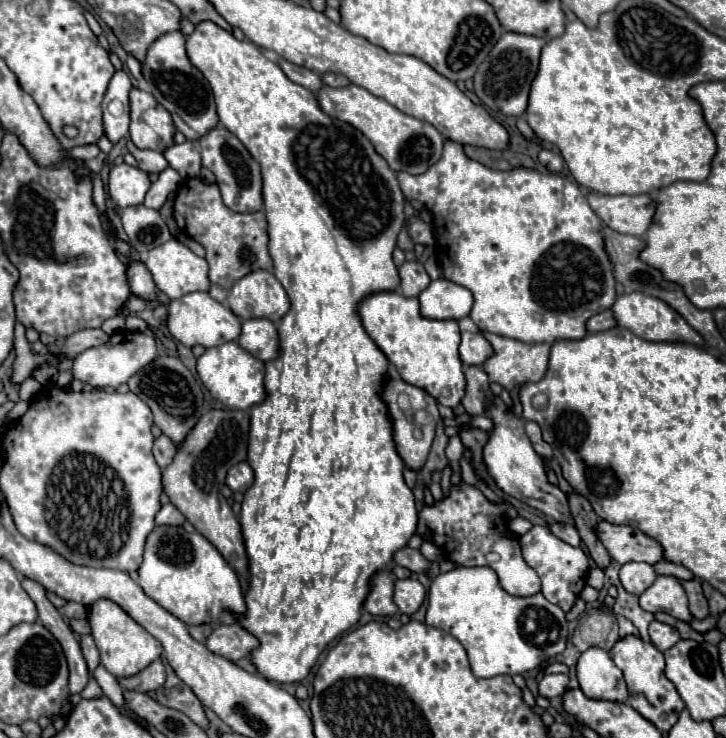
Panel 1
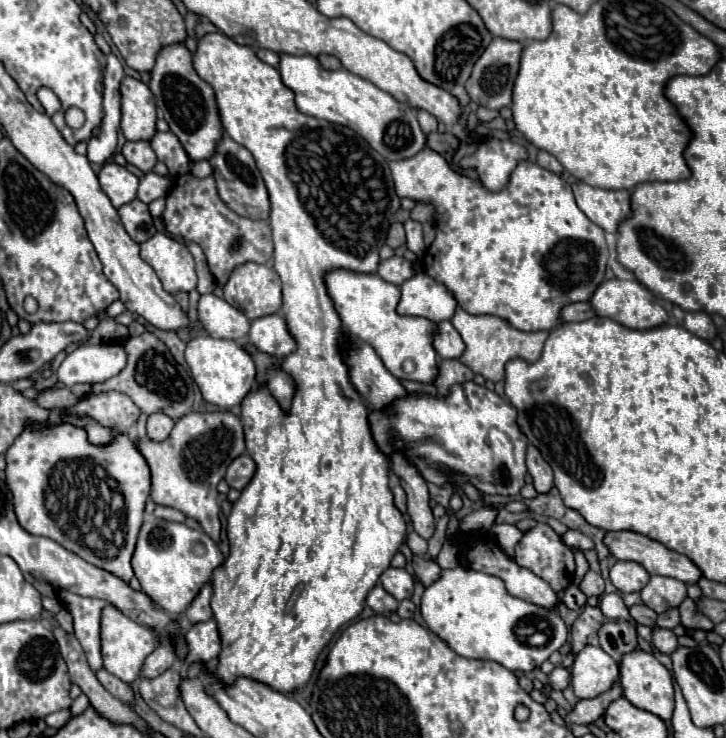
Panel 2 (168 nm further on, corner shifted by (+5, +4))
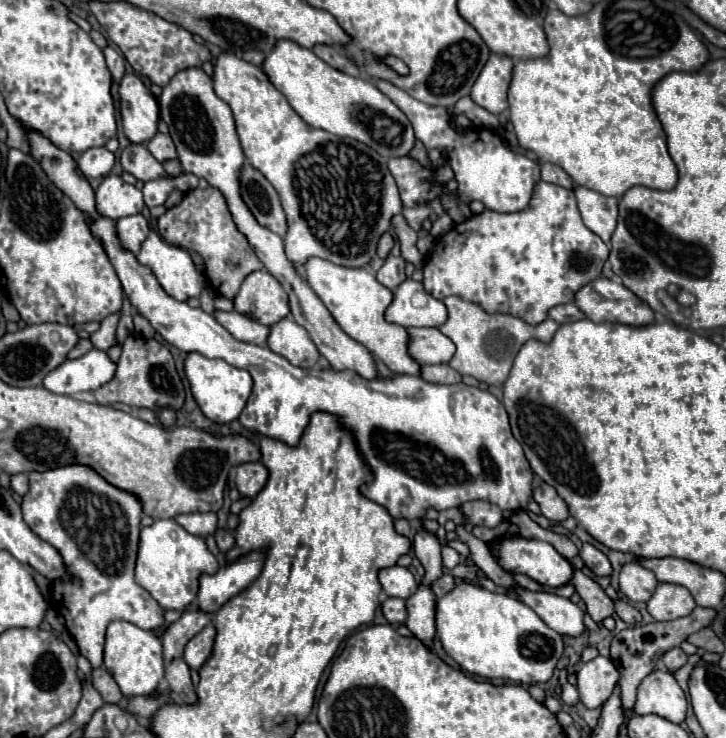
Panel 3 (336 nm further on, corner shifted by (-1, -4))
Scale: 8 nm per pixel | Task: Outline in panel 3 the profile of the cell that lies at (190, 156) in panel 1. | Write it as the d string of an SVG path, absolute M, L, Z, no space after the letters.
M156 133L148 143L146 143L146 149L162 163L166 159L174 159L176 157L176 147L170 139L170 135L164 135L164 133Z

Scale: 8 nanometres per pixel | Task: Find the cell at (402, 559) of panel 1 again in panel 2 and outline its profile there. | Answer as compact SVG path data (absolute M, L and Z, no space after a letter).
M414 555L414 559L412 559L412 569L414 569L416 577L422 581L424 587L428 587L434 579L438 579L438 575L440 575L440 571L442 571L436 561L428 561L428 559L424 559L422 555Z

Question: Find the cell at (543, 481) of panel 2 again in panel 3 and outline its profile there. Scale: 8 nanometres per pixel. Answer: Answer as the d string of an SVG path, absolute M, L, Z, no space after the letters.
M542 483L540 489L534 489L534 501L540 505L542 515L554 523L562 523L568 517L568 507L564 499L560 499L556 489L546 483Z

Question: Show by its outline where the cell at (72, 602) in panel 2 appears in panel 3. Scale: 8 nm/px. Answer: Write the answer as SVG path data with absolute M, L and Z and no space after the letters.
M68 465L68 467L50 469L44 473L28 473L28 477L30 477L30 491L22 501L24 521L40 539L44 539L54 549L58 549L66 565L66 577L56 579L52 585L52 591L54 591L52 603L54 607L60 607L56 611L64 617L66 629L74 637L80 653L90 661L92 667L100 667L102 653L104 653L104 633L110 621L126 619L146 631L156 631L164 625L164 609L152 599L152 595L146 589L142 589L134 581L142 503L132 493L112 487L96 471L84 465Z

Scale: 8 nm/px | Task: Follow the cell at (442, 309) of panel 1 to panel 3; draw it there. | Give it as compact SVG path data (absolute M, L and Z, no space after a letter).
M406 279L388 305L384 319L402 327L438 327L446 321L446 307L424 291L422 283Z

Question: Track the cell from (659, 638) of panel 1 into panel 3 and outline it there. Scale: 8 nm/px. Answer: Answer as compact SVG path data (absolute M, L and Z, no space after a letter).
M674 647L674 649L670 649L668 653L664 653L662 661L664 661L664 665L668 667L668 671L670 671L670 673L676 673L682 665L686 665L688 655L686 655L680 647Z

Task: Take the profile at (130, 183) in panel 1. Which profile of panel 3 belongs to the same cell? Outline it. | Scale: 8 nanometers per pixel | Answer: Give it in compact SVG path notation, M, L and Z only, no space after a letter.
M108 175L96 189L96 211L102 217L118 221L128 215L136 215L144 209L142 191L128 185L118 175Z

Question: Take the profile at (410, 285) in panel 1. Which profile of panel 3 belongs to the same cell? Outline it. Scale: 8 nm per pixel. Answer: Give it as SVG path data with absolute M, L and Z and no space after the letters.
M388 255L384 265L376 271L376 279L388 287L390 291L394 291L406 277L404 277L404 259L396 257L396 255Z

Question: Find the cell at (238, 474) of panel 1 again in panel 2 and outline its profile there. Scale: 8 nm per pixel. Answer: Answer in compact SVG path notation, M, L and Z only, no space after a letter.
M244 453L244 455L236 457L236 459L228 465L226 483L228 483L230 487L234 487L234 489L240 491L240 489L244 489L244 487L248 485L248 481L250 481L252 475L254 475L254 471L256 471L254 459Z

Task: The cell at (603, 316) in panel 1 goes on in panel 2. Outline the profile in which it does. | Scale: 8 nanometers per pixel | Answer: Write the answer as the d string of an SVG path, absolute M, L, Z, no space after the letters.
M572 303L562 309L562 319L564 321L586 321L594 317L594 309L590 303Z

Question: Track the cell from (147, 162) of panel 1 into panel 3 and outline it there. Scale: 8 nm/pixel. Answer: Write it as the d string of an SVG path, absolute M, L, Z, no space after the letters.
M130 143L120 153L120 165L126 173L134 175L140 181L150 181L150 179L166 175L162 163L156 161L144 145L136 145L136 143Z

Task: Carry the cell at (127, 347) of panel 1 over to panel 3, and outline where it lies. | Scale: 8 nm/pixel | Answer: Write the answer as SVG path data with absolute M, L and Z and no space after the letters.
M92 349L80 359L66 359L46 375L42 385L58 395L96 391L114 377L114 371L116 363L112 363L104 351Z

